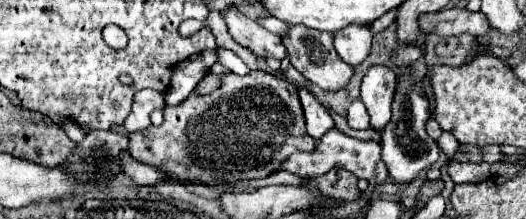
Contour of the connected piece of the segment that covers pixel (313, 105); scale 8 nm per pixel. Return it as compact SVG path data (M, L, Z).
M299 90L299 100L305 112L305 122L307 122L307 134L315 140L319 140L327 130L333 128L333 120L327 114L327 110L315 100L315 96L307 90Z

